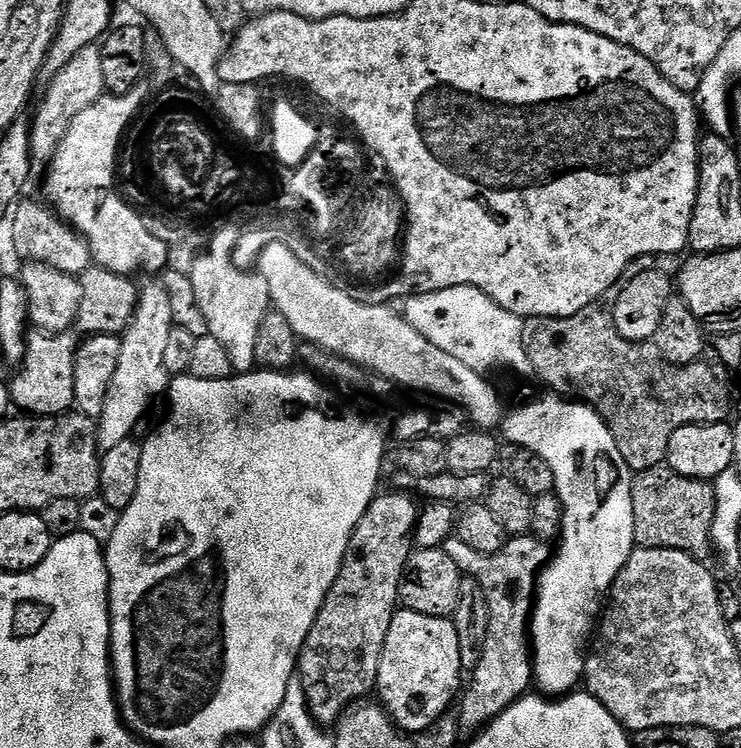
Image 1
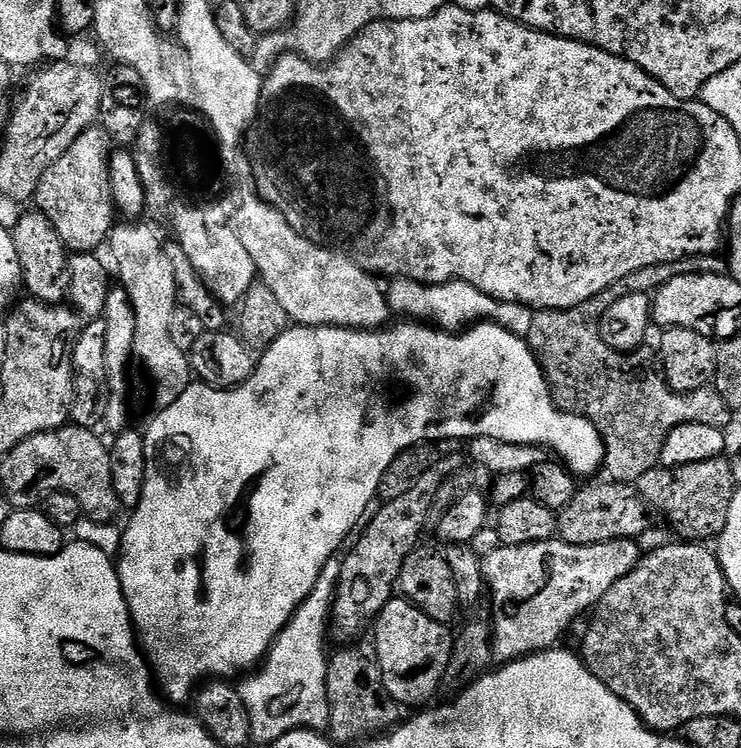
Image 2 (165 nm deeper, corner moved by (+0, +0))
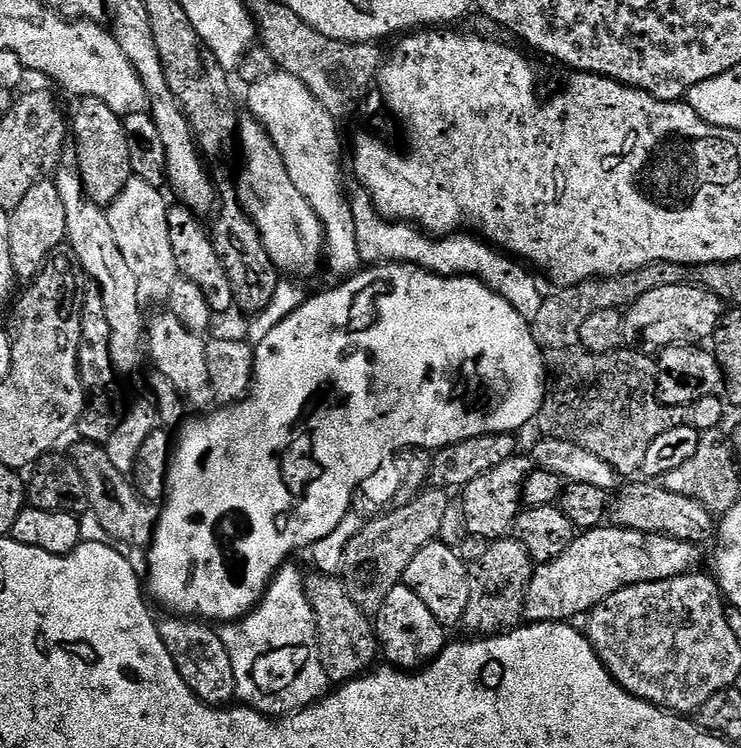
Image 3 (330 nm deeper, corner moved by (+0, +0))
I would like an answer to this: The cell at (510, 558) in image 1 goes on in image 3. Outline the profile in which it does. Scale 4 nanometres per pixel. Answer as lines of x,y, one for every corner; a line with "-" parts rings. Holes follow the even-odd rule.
601,526
581,531
569,548
562,551
562,554
558,554
552,561
535,565
525,594
523,619
534,624
575,621
575,616
583,617
618,590
635,584
669,580
682,575
683,572
697,571
701,567
700,552
701,549
697,545
678,542
669,536
646,534
629,528

